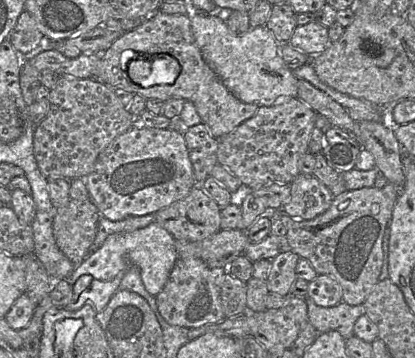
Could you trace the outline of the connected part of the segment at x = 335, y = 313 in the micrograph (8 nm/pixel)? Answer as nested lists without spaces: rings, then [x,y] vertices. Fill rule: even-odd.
[[[309,296],[305,301],[308,321],[319,333],[335,330],[345,340],[354,335],[354,324],[364,314],[363,304],[349,305],[342,301],[332,307],[321,307],[316,305]]]

